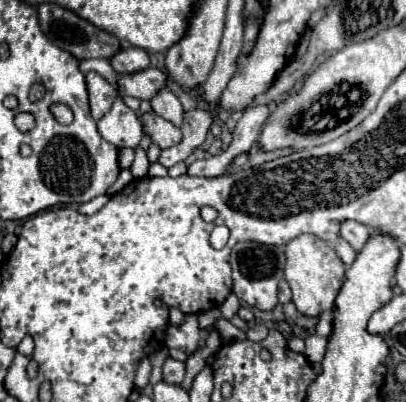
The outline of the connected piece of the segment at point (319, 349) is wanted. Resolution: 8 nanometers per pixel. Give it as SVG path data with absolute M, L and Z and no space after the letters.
M308 335L306 337L306 351L304 355L312 361L312 363L320 363L322 357L326 353L326 337L320 335Z

